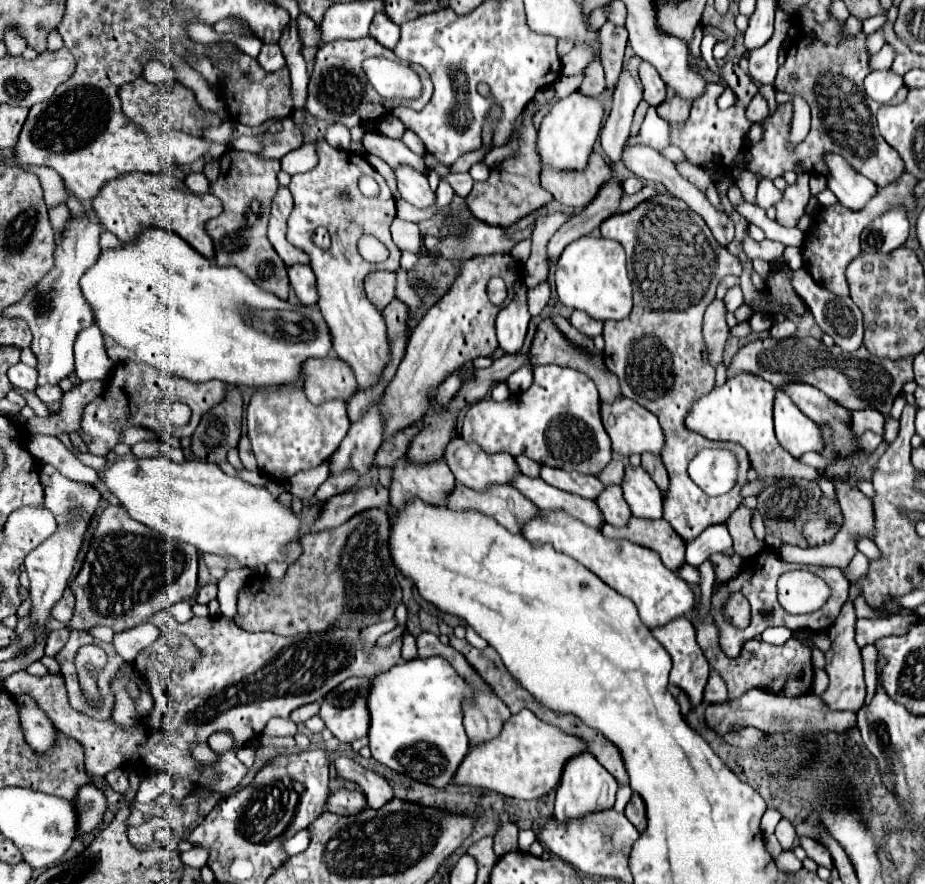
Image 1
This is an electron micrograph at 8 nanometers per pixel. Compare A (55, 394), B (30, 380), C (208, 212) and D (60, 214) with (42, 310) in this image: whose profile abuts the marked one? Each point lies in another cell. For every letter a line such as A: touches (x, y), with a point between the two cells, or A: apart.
A: touches (47, 384)
B: touches (37, 376)
C: touches (96, 216)
D: touches (65, 229)

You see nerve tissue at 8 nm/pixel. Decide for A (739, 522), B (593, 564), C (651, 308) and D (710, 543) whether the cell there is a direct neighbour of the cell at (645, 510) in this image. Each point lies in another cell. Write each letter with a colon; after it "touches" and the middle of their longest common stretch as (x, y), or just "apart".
A: apart
B: apart
C: touches (661, 505)
D: apart

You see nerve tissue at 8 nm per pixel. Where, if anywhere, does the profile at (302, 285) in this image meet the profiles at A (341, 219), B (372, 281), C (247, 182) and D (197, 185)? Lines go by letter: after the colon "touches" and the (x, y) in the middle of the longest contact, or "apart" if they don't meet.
A: touches (315, 282)
B: apart
C: touches (287, 277)
D: apart

